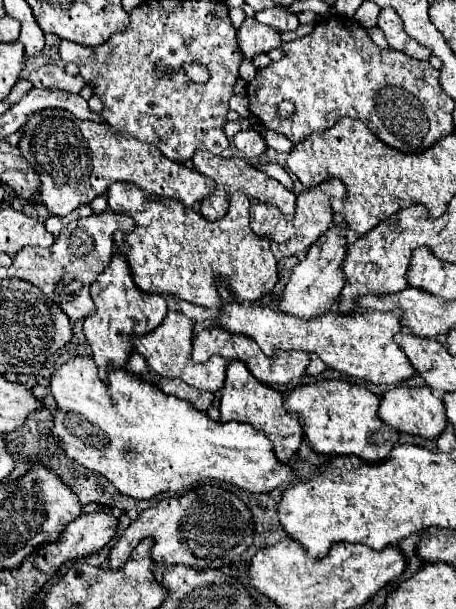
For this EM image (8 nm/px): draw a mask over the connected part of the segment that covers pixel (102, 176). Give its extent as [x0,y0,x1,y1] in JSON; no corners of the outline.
[21,109,215,217]

